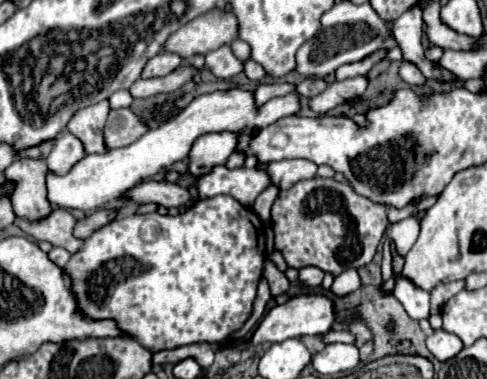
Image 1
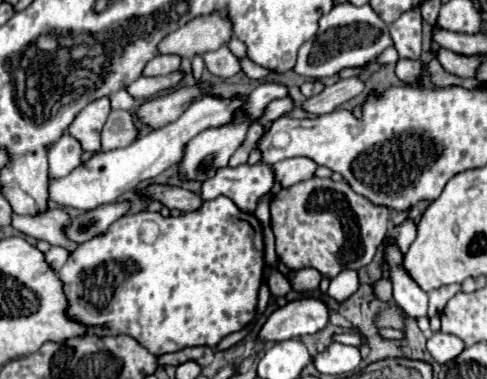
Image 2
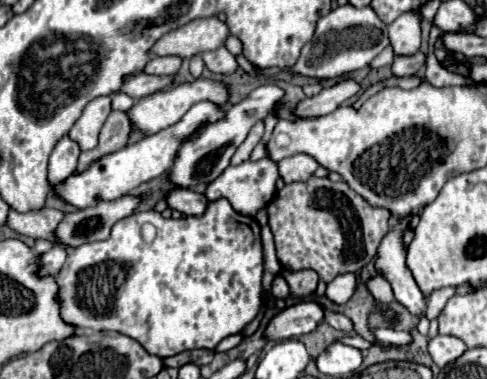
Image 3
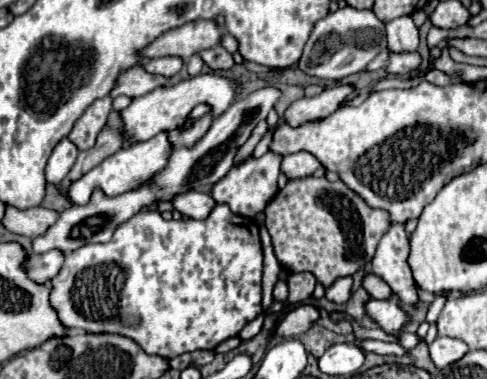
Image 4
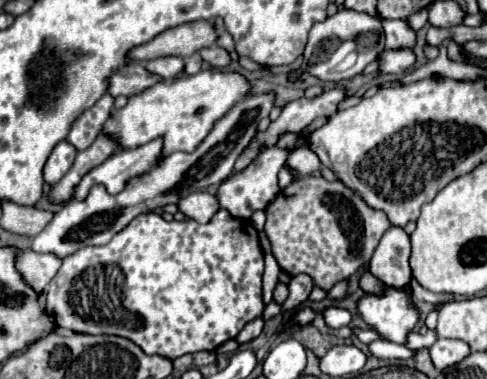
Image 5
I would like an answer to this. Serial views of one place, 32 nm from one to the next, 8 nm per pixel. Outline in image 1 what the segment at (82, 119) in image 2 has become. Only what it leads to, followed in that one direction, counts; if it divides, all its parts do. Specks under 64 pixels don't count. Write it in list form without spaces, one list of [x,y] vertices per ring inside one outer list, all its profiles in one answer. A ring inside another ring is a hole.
[[[102,100],[102,102],[96,102],[96,104],[86,106],[80,112],[76,112],[76,116],[68,124],[68,130],[84,144],[84,150],[88,154],[106,152],[104,140],[102,140],[102,130],[104,130],[108,112],[110,112],[108,100]]]

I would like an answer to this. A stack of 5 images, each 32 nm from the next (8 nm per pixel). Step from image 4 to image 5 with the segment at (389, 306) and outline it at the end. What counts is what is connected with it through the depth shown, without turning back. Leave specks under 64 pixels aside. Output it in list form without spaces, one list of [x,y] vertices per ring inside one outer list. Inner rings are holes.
[[[386,286],[382,294],[364,294],[356,302],[356,310],[368,328],[396,344],[406,344],[408,334],[420,322],[420,310],[410,286]]]

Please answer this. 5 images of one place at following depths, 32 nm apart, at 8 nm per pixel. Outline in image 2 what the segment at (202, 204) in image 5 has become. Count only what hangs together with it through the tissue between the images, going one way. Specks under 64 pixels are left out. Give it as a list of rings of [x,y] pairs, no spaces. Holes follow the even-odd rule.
[[[150,186],[144,190],[144,194],[152,196],[154,200],[164,202],[164,206],[168,206],[170,210],[176,208],[180,212],[196,212],[202,206],[202,196],[194,194],[186,188],[178,188],[178,186]]]

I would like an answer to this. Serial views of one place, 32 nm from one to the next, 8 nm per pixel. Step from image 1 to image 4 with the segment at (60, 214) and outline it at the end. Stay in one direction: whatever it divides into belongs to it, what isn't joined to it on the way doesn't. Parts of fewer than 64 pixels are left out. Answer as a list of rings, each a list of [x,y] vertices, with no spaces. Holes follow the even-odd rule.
[[[6,204],[2,226],[14,234],[36,238],[36,236],[40,236],[40,232],[44,232],[44,228],[48,228],[48,224],[52,224],[52,220],[56,220],[54,210],[46,210],[46,208],[38,208],[38,206],[20,210],[16,206]]]

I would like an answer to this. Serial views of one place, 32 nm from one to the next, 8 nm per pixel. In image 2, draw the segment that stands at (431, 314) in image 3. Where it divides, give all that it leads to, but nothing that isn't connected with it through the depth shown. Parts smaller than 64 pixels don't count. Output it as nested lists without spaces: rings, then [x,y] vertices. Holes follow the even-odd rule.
[[[450,284],[450,286],[444,286],[444,288],[436,288],[432,290],[428,296],[430,296],[430,304],[428,304],[428,318],[436,316],[442,312],[442,308],[446,306],[446,302],[460,290],[460,284]]]

